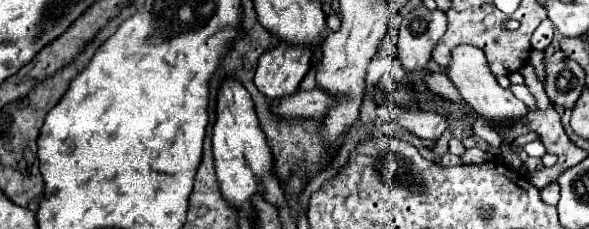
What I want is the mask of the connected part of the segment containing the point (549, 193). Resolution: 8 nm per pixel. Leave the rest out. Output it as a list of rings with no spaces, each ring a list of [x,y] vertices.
[[[553,182],[549,184],[549,186],[545,186],[545,188],[541,190],[541,198],[543,198],[547,204],[556,206],[560,198],[559,185],[556,182]]]

